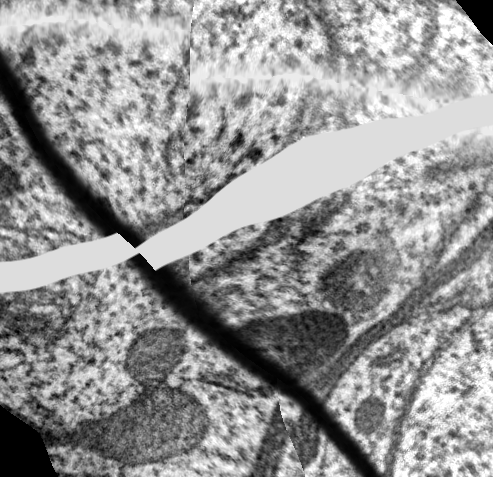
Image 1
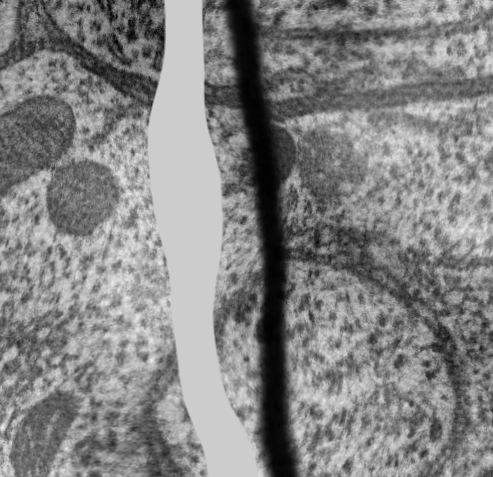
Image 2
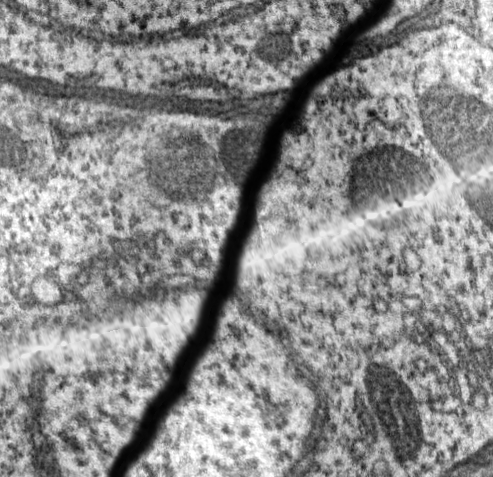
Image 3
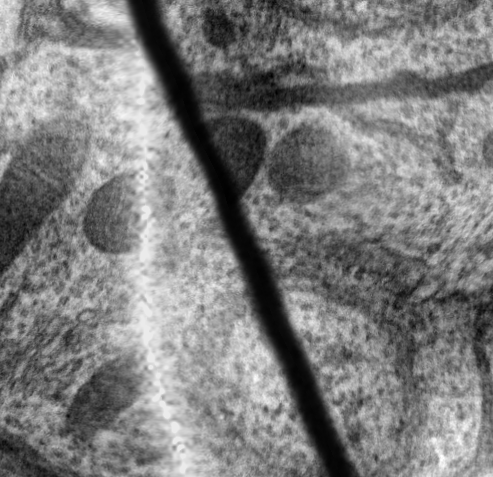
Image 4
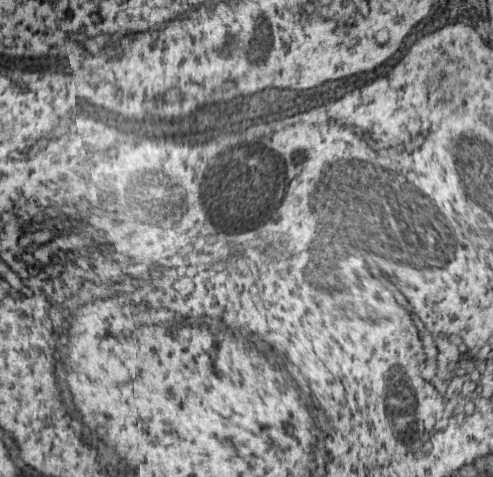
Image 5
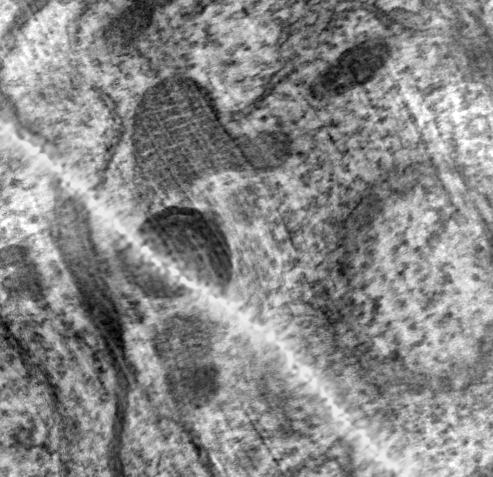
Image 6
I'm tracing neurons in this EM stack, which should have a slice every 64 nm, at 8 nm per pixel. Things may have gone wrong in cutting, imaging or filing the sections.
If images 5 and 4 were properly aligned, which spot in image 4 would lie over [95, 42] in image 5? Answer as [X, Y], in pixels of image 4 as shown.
[375, 20]

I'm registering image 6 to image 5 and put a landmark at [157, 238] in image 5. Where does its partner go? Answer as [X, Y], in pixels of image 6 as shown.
[228, 333]

